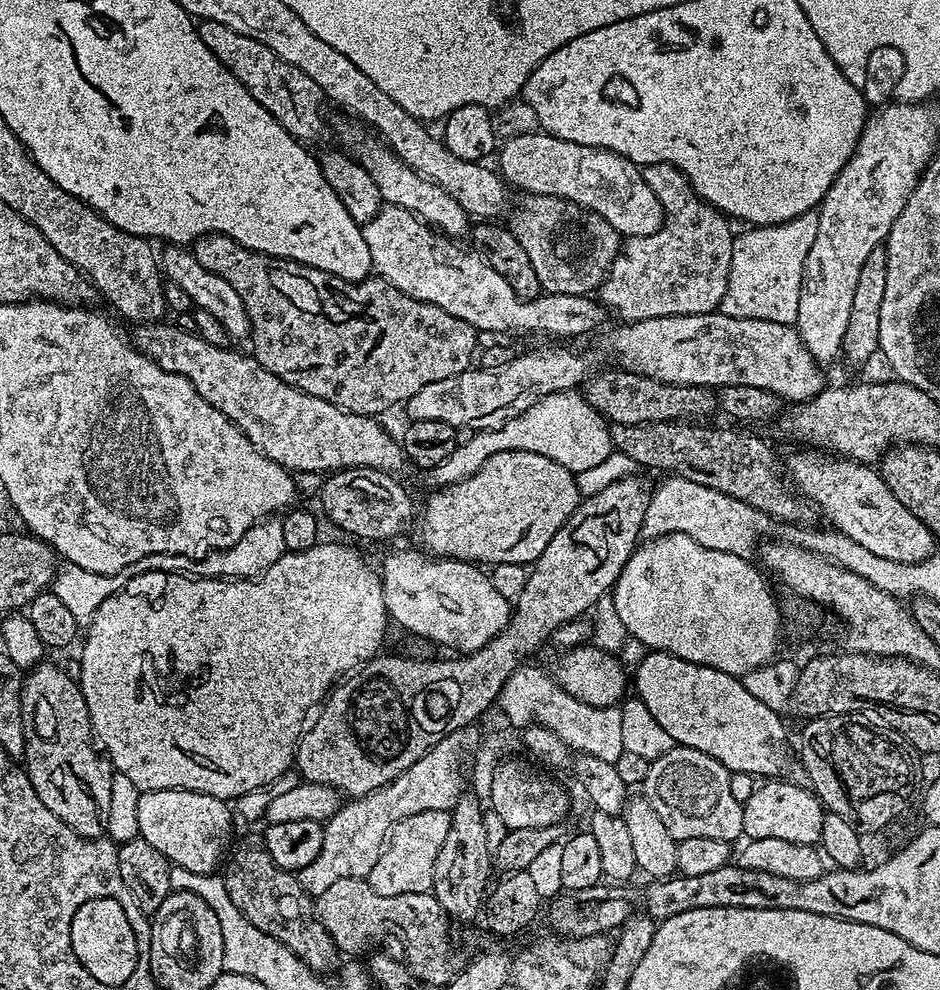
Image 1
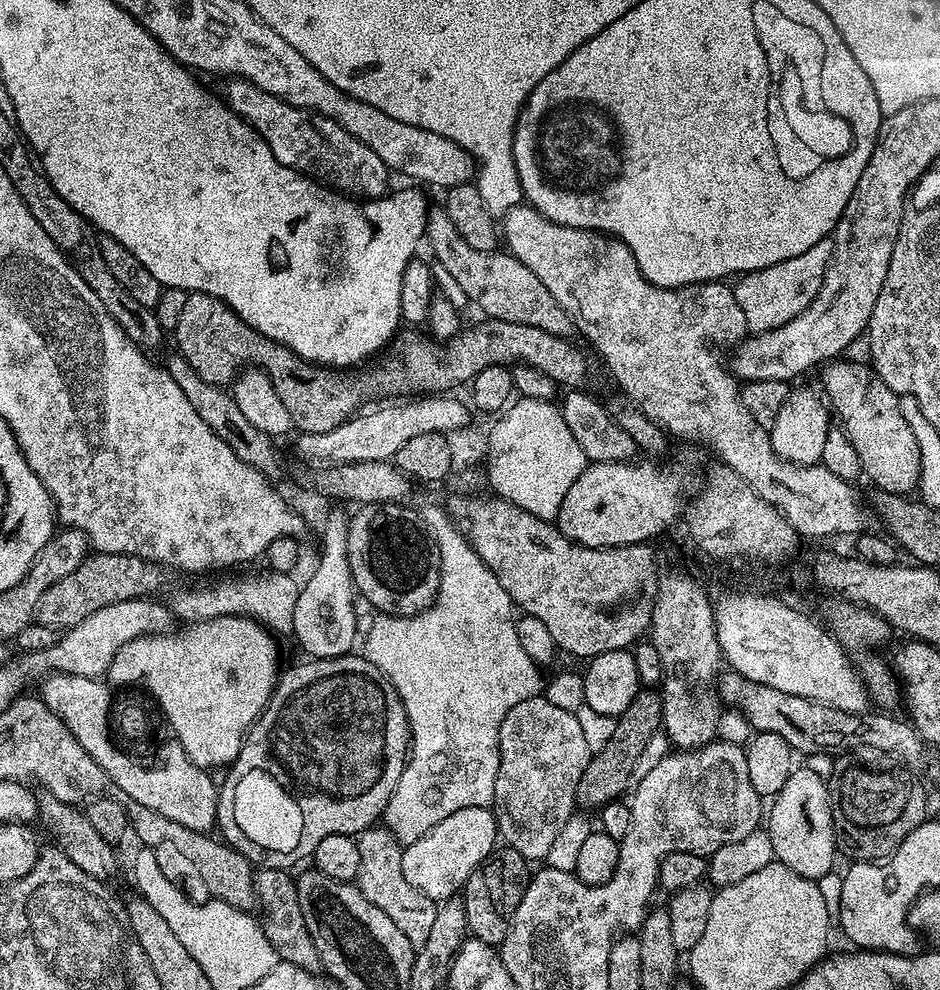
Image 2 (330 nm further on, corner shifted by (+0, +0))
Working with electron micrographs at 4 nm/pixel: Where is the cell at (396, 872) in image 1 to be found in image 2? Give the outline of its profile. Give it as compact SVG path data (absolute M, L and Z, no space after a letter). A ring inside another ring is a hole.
M467 808L466 810L454 810L450 818L442 818L434 830L427 832L418 842L407 845L402 854L402 874L406 874L406 882L414 886L414 890L422 890L426 898L443 902L463 889L464 884L470 878L470 874L485 860L492 855L498 844L498 829L496 826L496 814L492 808Z

